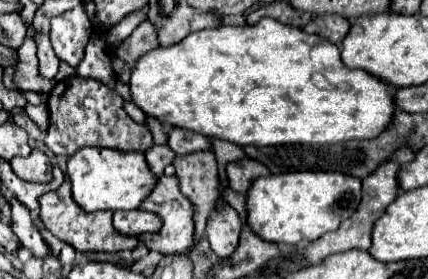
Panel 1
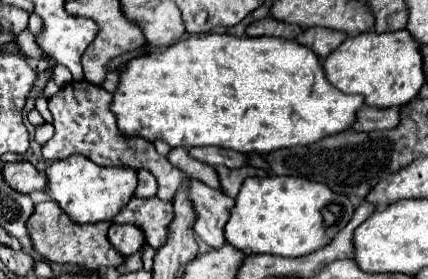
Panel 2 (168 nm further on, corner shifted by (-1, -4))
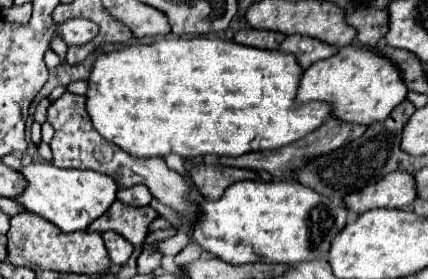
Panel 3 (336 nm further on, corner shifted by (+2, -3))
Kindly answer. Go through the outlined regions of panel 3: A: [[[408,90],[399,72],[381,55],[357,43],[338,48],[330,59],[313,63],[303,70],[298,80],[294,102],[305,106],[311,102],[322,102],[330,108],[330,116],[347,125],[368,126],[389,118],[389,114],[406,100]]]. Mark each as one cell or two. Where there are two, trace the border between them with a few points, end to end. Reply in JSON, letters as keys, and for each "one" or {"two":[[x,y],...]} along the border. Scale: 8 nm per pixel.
{"A":"one"}

